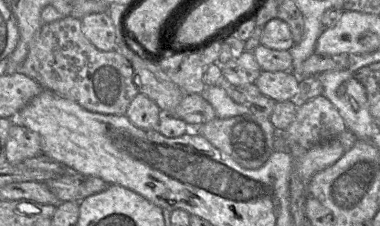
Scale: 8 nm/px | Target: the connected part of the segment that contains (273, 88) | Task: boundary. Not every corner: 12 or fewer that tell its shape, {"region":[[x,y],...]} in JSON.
{"region":[[262,71],[255,81],[276,102],[297,100],[293,71]]}

